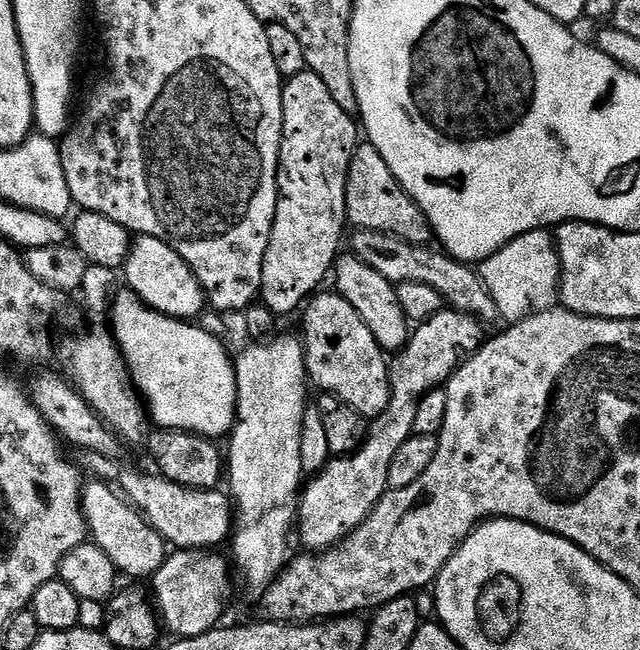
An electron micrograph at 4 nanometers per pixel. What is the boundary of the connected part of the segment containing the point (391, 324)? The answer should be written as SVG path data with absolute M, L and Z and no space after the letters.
M353 254L341 255L334 265L335 291L358 310L362 322L370 326L370 334L379 342L385 353L395 354L407 343L410 335L410 321L405 316L402 306L398 302L397 285L388 281L376 269L372 269L366 262Z

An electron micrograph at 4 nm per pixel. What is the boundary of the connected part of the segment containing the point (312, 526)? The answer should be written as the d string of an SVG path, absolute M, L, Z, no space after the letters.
M373 419L367 429L364 443L355 452L329 459L324 468L303 485L298 497L298 530L300 528L300 540L308 547L305 549L309 553L323 554L335 548L347 536L352 535L360 523L372 513L374 506L383 498L385 492L389 491L390 464L407 440L405 436L384 436L384 420Z

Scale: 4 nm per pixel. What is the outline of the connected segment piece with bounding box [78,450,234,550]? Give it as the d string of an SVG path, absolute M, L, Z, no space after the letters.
M87 450L79 453L78 464L89 477L97 481L111 481L127 499L133 508L141 513L148 524L176 550L212 550L215 544L229 539L233 527L233 502L220 490L206 488L187 488L167 480L166 477L153 474L143 476L130 468L120 468L113 457L103 456Z

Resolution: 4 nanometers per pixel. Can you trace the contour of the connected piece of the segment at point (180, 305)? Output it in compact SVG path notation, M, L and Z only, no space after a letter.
M137 235L131 241L122 274L127 291L133 292L142 303L163 316L174 316L189 321L206 308L206 293L190 266L170 245L158 238Z

